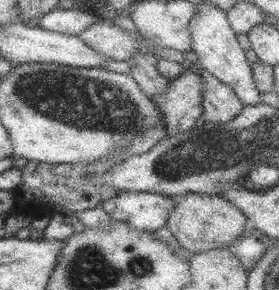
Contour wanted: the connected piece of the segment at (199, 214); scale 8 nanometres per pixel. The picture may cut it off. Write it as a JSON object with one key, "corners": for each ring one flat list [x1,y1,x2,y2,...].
{"corners":[[187,193,173,196,174,207,167,217,166,227,179,244,198,254,212,248,231,248,232,241,250,227,251,222,243,211,222,196]]}

